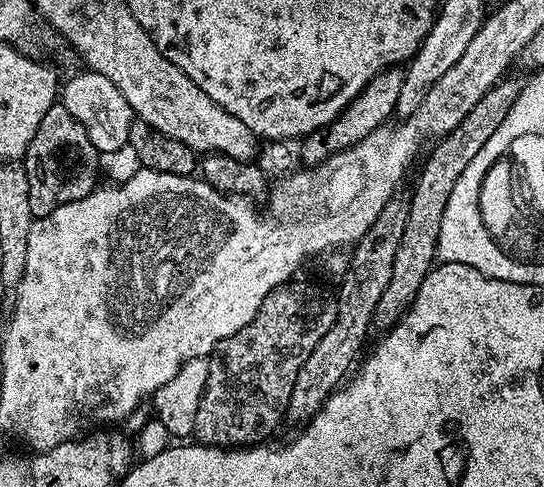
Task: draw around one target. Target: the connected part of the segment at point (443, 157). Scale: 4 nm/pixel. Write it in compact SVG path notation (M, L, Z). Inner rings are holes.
M512 75L492 85L471 107L467 119L455 127L455 131L445 134L432 146L433 151L424 158L425 166L421 169L421 174L417 177L417 186L413 189L413 197L408 198L409 214L407 215L407 228L403 231L403 239L399 242L399 251L395 251L395 264L391 266L391 279L387 282L387 287L383 290L383 295L379 298L379 303L375 303L373 312L372 328L380 331L392 330L393 326L406 316L411 302L417 300L419 287L425 285L425 280L430 269L434 268L435 258L438 256L437 241L440 239L440 227L443 224L443 213L447 209L447 201L454 190L455 181L459 175L463 175L467 163L475 159L475 154L499 131L499 123L507 119L507 111L515 107L515 99L523 91L526 82Z

